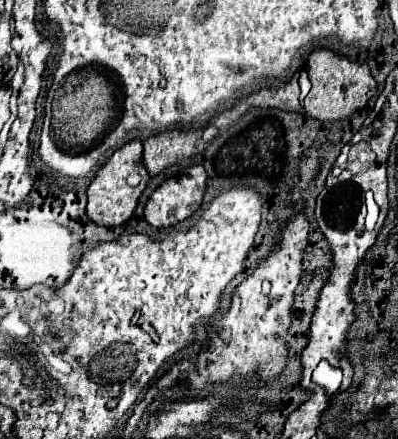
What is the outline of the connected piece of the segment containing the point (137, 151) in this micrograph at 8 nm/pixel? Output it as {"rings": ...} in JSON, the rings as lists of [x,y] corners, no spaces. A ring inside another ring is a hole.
{"rings":[[[126,143],[120,149],[116,149],[110,159],[98,169],[98,173],[94,175],[94,179],[88,185],[88,217],[96,223],[96,225],[104,225],[104,227],[114,227],[114,225],[122,225],[124,221],[128,221],[138,205],[138,197],[142,195],[142,191],[146,189],[148,183],[148,171],[142,163],[142,143]],[[130,173],[140,173],[142,181],[136,187],[128,185],[128,175]]]}

